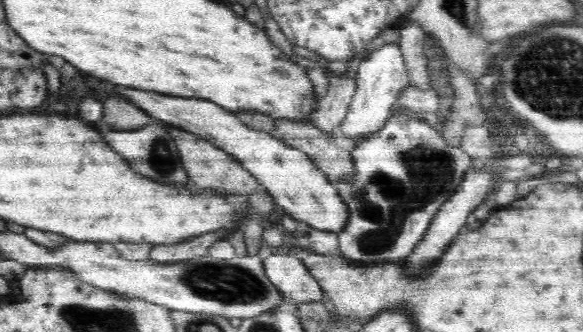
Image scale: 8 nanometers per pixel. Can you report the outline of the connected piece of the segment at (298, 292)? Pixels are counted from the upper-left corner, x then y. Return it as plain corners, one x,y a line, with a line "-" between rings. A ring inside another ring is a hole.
280,251
264,261
270,282
293,304
320,303
325,292
303,260

